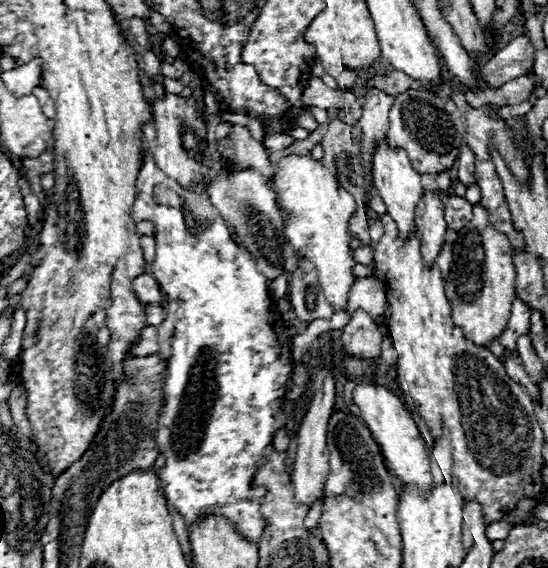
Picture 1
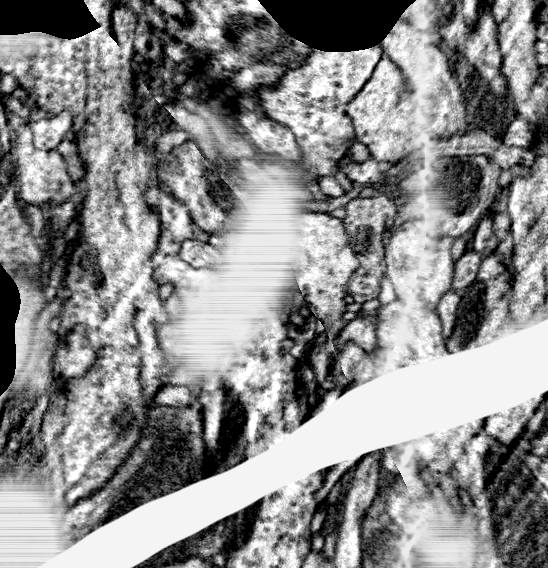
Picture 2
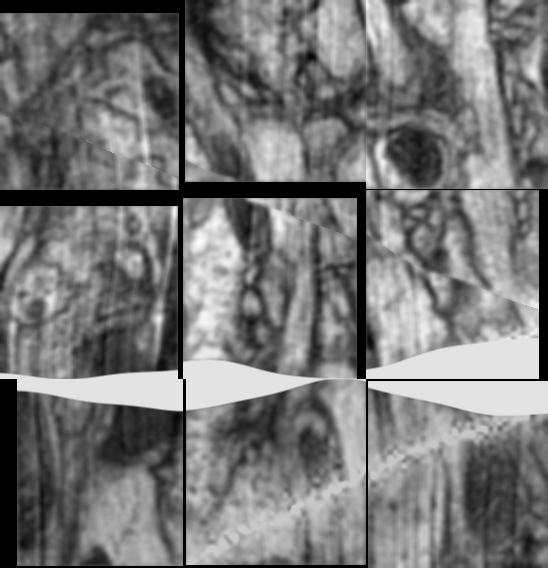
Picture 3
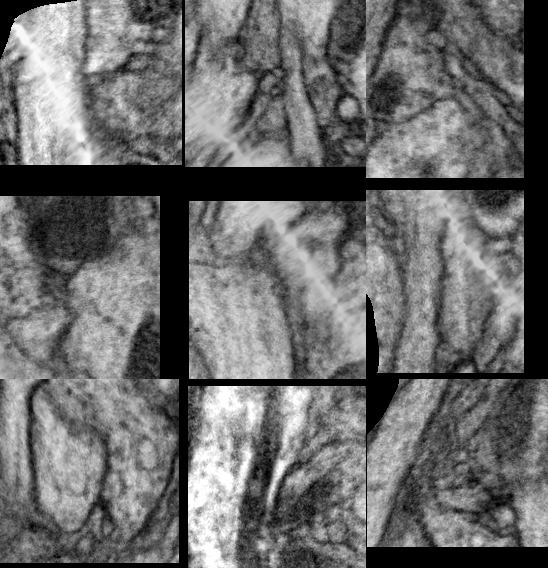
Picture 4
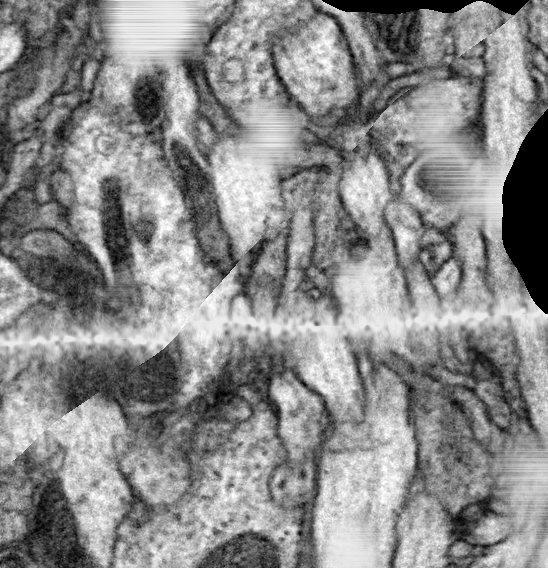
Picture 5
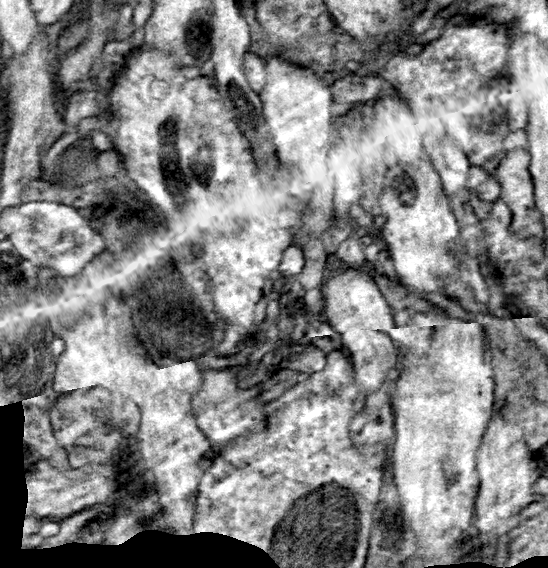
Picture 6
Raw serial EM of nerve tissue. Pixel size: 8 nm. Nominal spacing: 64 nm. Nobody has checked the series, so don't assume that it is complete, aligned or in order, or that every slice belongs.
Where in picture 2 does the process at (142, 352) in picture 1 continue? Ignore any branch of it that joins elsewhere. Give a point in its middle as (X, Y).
(173, 396)

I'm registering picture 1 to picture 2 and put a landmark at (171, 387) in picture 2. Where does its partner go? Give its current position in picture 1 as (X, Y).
(135, 333)

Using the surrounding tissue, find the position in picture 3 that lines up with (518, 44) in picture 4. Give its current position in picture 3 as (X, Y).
(11, 49)

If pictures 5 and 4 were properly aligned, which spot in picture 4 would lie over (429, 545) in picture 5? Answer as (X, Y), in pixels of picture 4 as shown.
(532, 508)

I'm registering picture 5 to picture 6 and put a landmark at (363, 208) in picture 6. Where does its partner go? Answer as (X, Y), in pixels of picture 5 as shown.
(313, 259)

